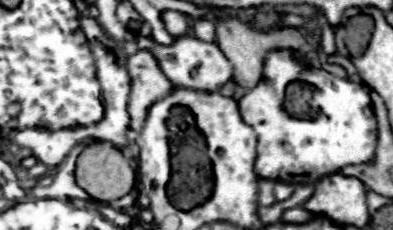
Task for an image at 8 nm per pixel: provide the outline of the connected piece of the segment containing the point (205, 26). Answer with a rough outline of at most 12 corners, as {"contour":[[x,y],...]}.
{"contour":[[198,18],[192,26],[194,36],[216,42],[214,24],[208,18]]}

